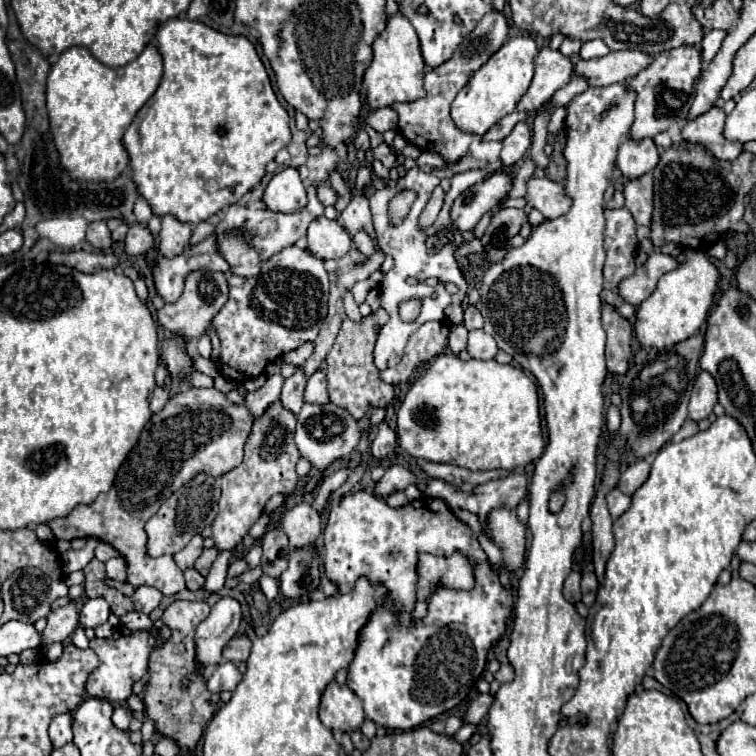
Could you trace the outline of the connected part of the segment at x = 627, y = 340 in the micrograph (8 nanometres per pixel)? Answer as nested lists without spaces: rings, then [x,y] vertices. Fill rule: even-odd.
[[[602,303],[602,323],[608,335],[606,341],[606,369],[608,375],[626,375],[632,357],[632,325],[614,305]]]

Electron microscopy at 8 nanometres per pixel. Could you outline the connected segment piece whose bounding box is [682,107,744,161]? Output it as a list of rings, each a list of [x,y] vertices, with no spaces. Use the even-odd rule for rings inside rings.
[[[712,107],[708,113],[696,119],[688,119],[688,123],[682,127],[682,137],[684,141],[704,145],[718,159],[734,161],[744,151],[742,143],[726,141],[722,129],[724,129],[724,111],[720,107]]]

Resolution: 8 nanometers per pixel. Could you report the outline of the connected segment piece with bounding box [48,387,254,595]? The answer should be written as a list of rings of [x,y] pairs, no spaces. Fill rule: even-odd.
[[[188,387],[168,399],[166,407],[146,423],[138,445],[122,463],[112,489],[100,495],[92,505],[78,505],[68,517],[48,523],[56,539],[96,537],[114,545],[128,563],[128,581],[134,587],[150,585],[164,595],[176,595],[186,589],[184,575],[172,557],[146,555],[146,521],[160,505],[198,473],[220,477],[242,463],[244,443],[252,429],[252,417],[244,405],[234,405],[218,389]]]

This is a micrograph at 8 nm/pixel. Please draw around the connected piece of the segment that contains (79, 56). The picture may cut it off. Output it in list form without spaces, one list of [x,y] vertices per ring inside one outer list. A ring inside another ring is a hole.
[[[150,43],[138,59],[126,63],[124,67],[108,67],[102,65],[86,47],[70,47],[66,49],[58,63],[52,67],[48,75],[46,87],[46,107],[50,117],[50,131],[56,141],[56,149],[60,153],[62,167],[78,181],[112,181],[116,179],[126,165],[130,163],[128,151],[122,145],[122,135],[126,127],[132,123],[138,109],[152,97],[162,79],[162,55],[156,45]]]

